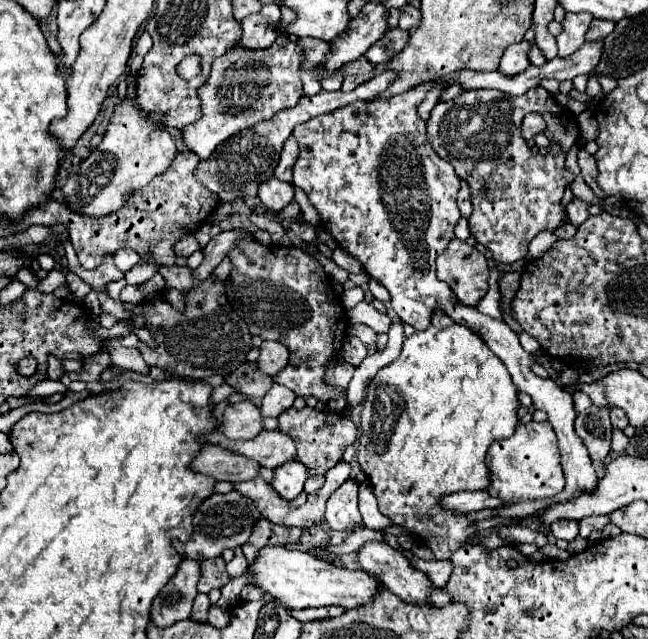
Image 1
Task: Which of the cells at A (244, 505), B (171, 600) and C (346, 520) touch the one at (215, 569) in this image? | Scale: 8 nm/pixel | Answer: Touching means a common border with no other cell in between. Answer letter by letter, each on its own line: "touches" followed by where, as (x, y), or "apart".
A: touches (210, 558)
B: touches (199, 578)
C: apart

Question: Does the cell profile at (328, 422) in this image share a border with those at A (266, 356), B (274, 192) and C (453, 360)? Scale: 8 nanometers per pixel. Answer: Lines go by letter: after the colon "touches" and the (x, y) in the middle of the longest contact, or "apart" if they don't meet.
A: apart
B: apart
C: touches (358, 436)

